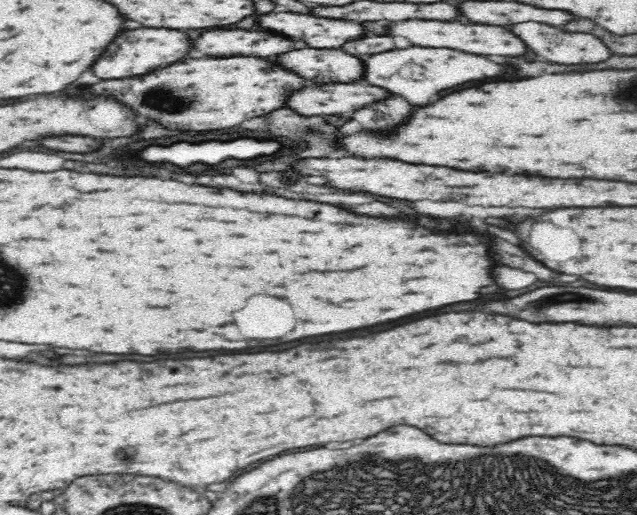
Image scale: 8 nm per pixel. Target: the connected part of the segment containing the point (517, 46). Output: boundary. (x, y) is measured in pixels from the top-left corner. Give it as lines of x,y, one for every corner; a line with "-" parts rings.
409,19
403,23
401,21
399,23
387,23
385,31
389,37
405,37
409,41
409,45
417,45
417,47
445,47
445,49
457,49
457,51
475,53
475,55
509,55
509,57
517,57
523,53
523,43
503,27

